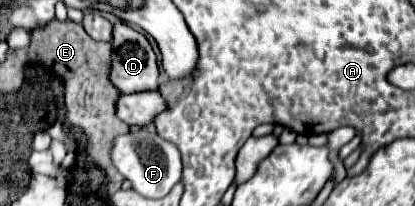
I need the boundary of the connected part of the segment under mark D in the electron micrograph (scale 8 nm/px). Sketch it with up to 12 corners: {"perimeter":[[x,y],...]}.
{"perimeter":[[113,26],[111,82],[123,92],[159,90],[149,40]]}

